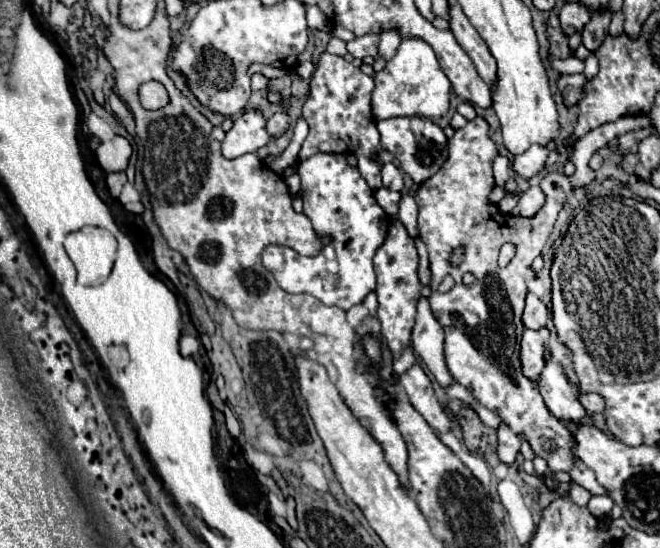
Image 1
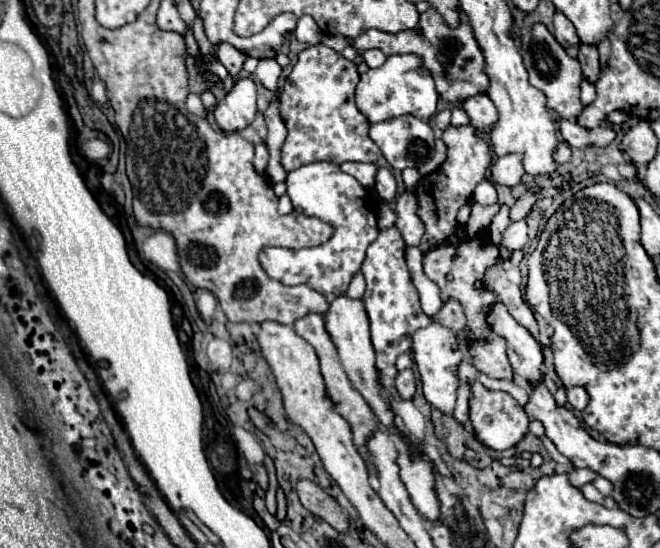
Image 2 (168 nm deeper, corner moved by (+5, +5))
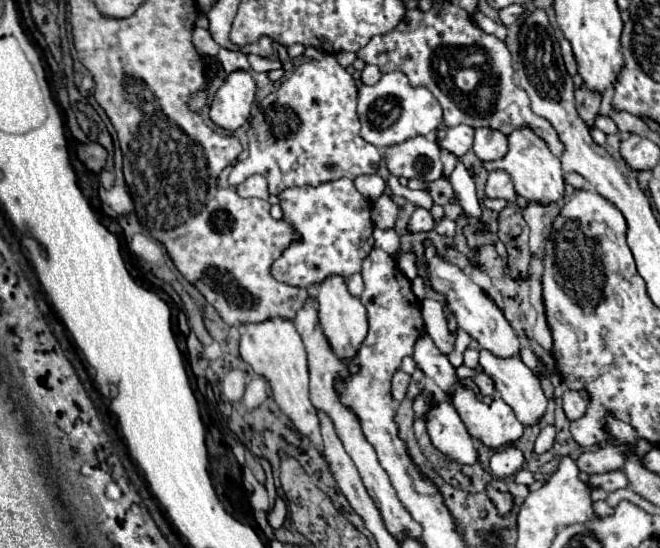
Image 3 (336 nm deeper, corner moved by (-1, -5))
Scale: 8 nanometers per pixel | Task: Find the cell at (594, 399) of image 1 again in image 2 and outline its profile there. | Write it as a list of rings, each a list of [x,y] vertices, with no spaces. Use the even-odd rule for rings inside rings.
[[[570,387],[570,389],[566,389],[566,395],[568,395],[568,403],[576,411],[582,411],[588,405],[588,401],[590,401],[586,389],[582,389],[582,387]]]

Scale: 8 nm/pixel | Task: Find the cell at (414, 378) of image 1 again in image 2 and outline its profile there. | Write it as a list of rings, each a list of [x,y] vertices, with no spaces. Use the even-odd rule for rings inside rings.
[[[404,369],[404,371],[400,371],[398,375],[396,375],[396,389],[398,389],[398,393],[400,393],[400,397],[402,399],[412,399],[412,395],[414,395],[414,391],[416,391],[416,381],[414,381],[414,373],[412,373],[412,369]]]

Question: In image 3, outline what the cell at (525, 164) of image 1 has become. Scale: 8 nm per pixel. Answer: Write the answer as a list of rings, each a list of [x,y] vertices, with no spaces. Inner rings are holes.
[[[492,171],[486,181],[486,195],[490,199],[502,197],[506,201],[516,201],[516,189],[512,177],[506,171]]]

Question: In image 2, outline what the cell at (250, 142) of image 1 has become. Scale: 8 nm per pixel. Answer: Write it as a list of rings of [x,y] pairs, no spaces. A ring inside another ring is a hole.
[[[250,77],[236,79],[212,111],[218,127],[226,133],[244,129],[256,117],[256,85]]]

